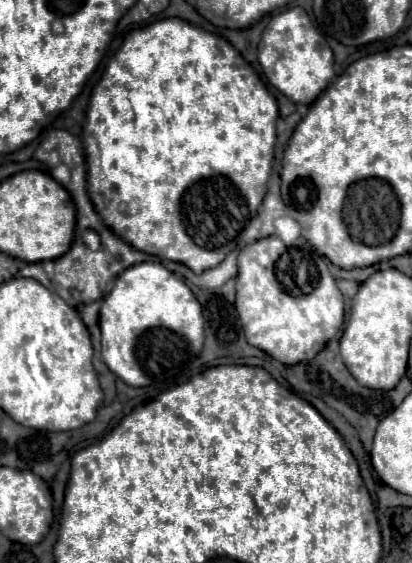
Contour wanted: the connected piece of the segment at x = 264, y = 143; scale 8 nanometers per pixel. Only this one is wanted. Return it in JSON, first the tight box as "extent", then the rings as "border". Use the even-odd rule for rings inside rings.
{"extent":[83,18,278,274],"border":[[[180,18],[158,20],[130,32],[122,48],[110,60],[102,80],[92,92],[87,122],[83,133],[83,150],[87,163],[87,190],[96,212],[112,228],[116,236],[134,246],[140,252],[160,256],[166,260],[186,264],[194,274],[202,274],[208,268],[218,266],[238,244],[240,232],[248,220],[256,214],[258,204],[266,194],[266,182],[272,170],[274,144],[276,144],[276,120],[278,104],[268,92],[266,84],[254,72],[254,68],[240,56],[240,52],[222,36],[216,36],[204,28],[196,28]]]}

